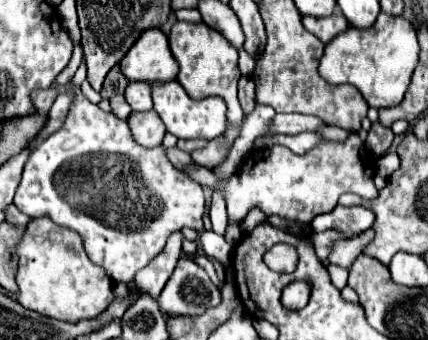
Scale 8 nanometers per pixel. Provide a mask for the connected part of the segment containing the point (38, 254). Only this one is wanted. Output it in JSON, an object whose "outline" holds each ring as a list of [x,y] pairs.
{"outline":[[[30,219],[22,241],[18,243],[18,303],[46,317],[76,323],[100,315],[114,299],[110,277],[94,265],[82,245],[82,237],[66,227],[58,227],[52,219]]]}

